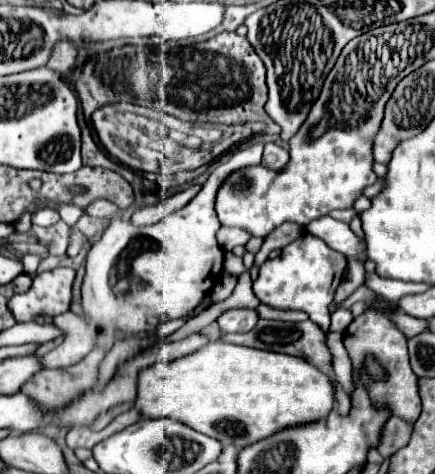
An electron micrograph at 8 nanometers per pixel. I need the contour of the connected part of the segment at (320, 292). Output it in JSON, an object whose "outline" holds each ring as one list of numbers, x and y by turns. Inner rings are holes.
{"outline":[[303,234,299,240,287,244,277,258,271,258,259,266,257,278,253,282,253,292,261,304,271,308,291,308,303,310,315,320,325,332,329,328,329,304,333,302,333,294,343,278,347,262,339,252,331,250,323,240]]}

